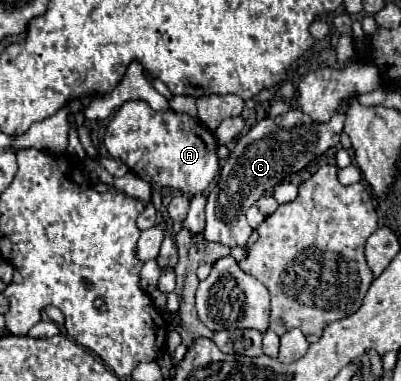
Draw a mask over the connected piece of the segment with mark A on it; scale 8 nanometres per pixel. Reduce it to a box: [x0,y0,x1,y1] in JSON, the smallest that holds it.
[105,99,219,197]

